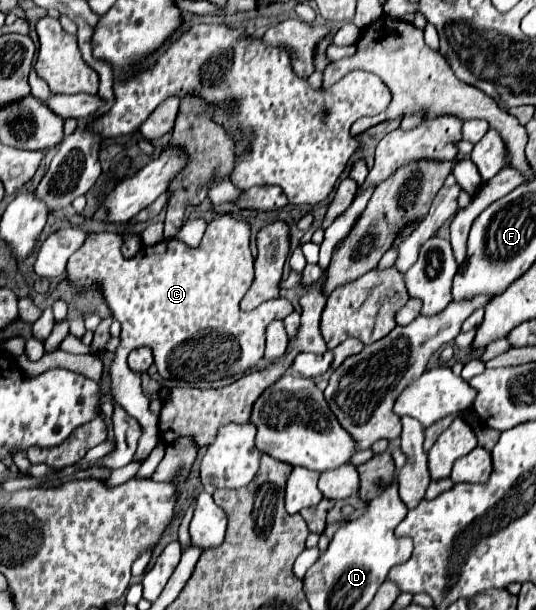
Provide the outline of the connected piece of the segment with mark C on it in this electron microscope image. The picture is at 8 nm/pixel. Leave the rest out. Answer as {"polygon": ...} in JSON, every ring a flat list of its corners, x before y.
{"polygon":[[221,215,221,217,217,217,213,223,207,225,205,235,203,235,199,247,195,247,195,249,183,245,183,243,177,241,177,239,167,239,167,241,163,241,161,245,143,247,135,259,129,259,129,261,127,261,127,259,123,259,123,255,121,255,123,237,121,237,119,233,95,233,95,235,91,235,91,237,87,239,87,243,69,259,69,263,67,263,67,279,69,279,71,289,77,291,77,293,85,293,85,291,89,291,89,289,97,283,99,289,101,289,101,293,103,293,103,299,105,299,107,307,111,309,113,317,121,323,121,341,119,341,119,347,117,347,115,357,113,357,113,361,111,361,109,375,111,375,111,397,113,397,115,401,119,401,119,403,125,407,127,413,133,413,133,417,135,417,135,419,139,421,139,425,141,425,141,437,139,437,139,445,137,445,137,451,135,451,133,461,139,461,139,463,141,463,141,461,145,461,145,459,149,457,151,449,157,445,157,433,159,433,159,431,157,431,158,417,149,409,149,399,145,399,145,395,143,395,143,391,141,391,138,373,127,367,127,355,129,355,133,349,137,349,137,347,141,347,141,345,151,347,151,349,153,349,153,355,155,355,157,371,159,371,159,375,161,375,163,379,177,379,177,381,187,381,187,383,193,383,193,381,217,381,217,379,231,377,231,375,239,375,239,373,245,373,247,369,251,369,251,367,263,357,263,351,265,351,265,327,267,327,271,321,283,319,287,313,293,311,293,305,291,305,287,299,283,299,283,297,279,297,279,299,275,299,275,301,267,301,267,303,263,303,261,307,257,307,255,311,249,311,249,313,239,309,239,301,243,299,243,295,247,293,247,289,251,287,251,281,253,281,253,257,251,257,251,251,249,251,249,237,251,237,251,233,249,233,249,225,247,225,247,223,235,221,231,215]]}

